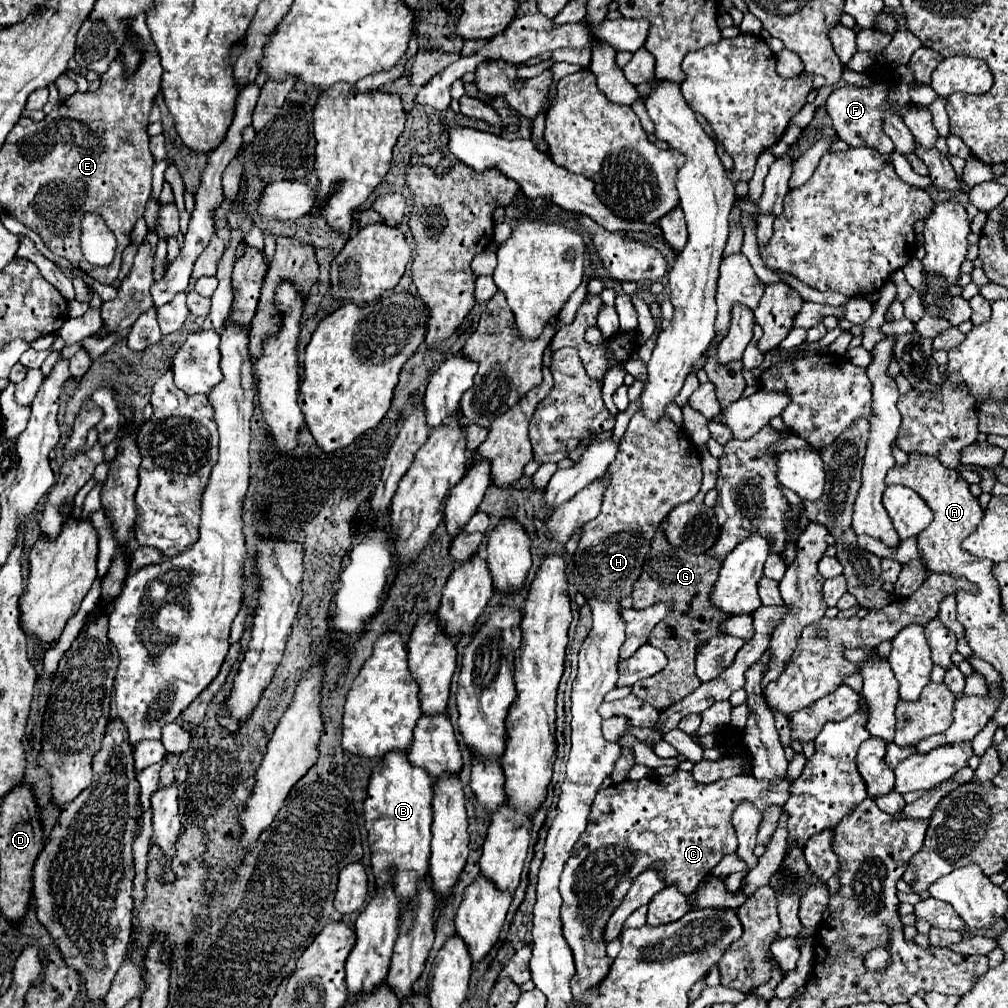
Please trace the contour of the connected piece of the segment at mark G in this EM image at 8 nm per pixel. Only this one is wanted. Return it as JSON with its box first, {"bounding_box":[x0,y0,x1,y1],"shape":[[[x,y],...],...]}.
{"bounding_box":[632,529,730,711],"shape":[[[664,529],[656,531],[658,535],[650,541],[648,559],[642,565],[642,573],[638,581],[632,585],[632,609],[646,609],[654,603],[672,603],[672,611],[652,629],[648,643],[656,645],[668,657],[668,665],[664,671],[642,679],[632,685],[632,693],[644,701],[648,701],[656,711],[668,709],[672,703],[684,699],[692,689],[700,687],[700,679],[694,675],[696,649],[710,637],[720,637],[724,631],[722,623],[730,617],[728,613],[716,609],[710,603],[710,593],[718,579],[722,561],[710,555],[692,555],[684,549],[672,549],[668,543]]]}

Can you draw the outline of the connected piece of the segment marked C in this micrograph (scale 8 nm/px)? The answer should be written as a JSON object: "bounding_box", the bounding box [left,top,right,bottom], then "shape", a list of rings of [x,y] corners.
{"bounding_box":[560,769,792,997],"shape":[[[676,769],[668,777],[660,777],[658,773],[652,773],[640,781],[622,781],[616,785],[610,785],[608,789],[598,791],[590,805],[588,825],[586,831],[580,835],[578,843],[572,849],[570,859],[564,865],[562,877],[560,877],[560,893],[562,893],[562,925],[564,925],[564,937],[574,953],[574,965],[576,975],[570,981],[574,997],[580,997],[584,989],[590,989],[608,973],[610,959],[606,957],[606,945],[600,937],[604,931],[604,925],[608,917],[614,913],[614,909],[622,903],[626,897],[632,881],[648,871],[658,871],[660,879],[664,879],[666,887],[676,885],[680,893],[690,895],[698,887],[700,879],[710,875],[710,871],[720,863],[720,859],[728,853],[734,853],[738,849],[736,833],[732,829],[730,817],[732,809],[740,801],[752,801],[760,811],[764,811],[770,805],[784,805],[788,801],[792,781],[786,777],[780,779],[776,785],[764,785],[764,781],[758,781],[756,777],[744,777],[736,775],[730,779],[718,779],[708,785],[700,785],[694,781],[692,773]]]}

